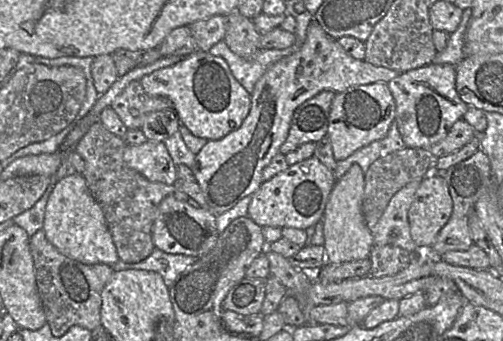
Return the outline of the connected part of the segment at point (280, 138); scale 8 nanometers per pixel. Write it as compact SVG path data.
M313 20L307 30L306 39L300 49L272 64L255 84L251 93L251 106L247 117L241 126L220 140L208 141L195 154L195 179L201 189L206 202L206 208L218 216L230 210L237 202L247 196L252 196L262 184L263 169L279 152L285 142L295 109L308 99L322 91L338 93L352 86L368 85L372 83L388 83L400 73L395 70L375 66L364 60L350 56L338 43L326 35L321 27Z

